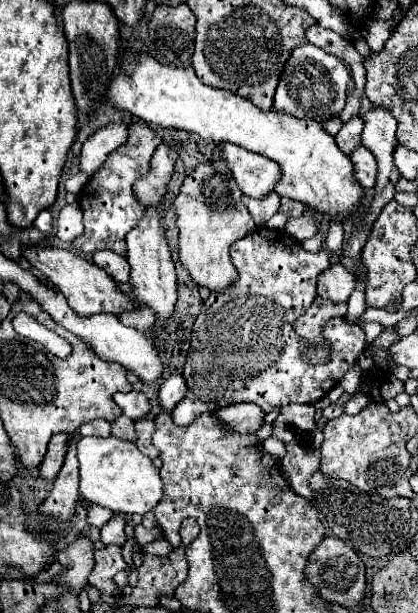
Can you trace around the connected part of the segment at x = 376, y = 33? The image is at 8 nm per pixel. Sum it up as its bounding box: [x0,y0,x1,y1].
[363,19,395,51]

